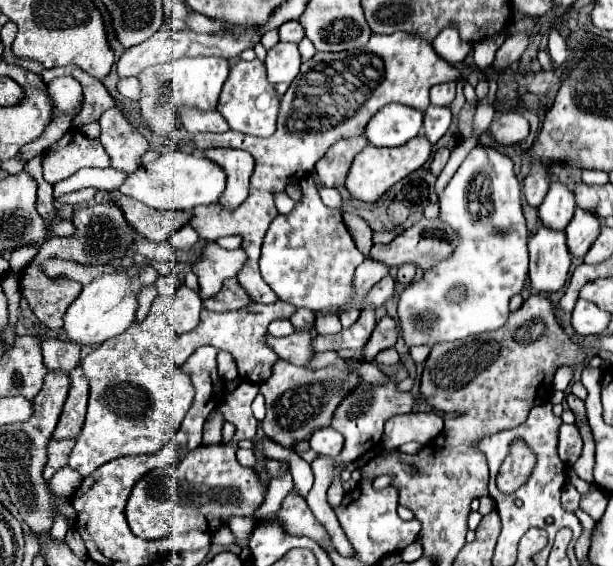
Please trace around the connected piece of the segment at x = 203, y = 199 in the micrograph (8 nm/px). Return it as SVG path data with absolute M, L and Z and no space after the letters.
M169 150L155 162L139 166L137 172L129 174L119 186L119 192L131 196L155 210L193 210L201 204L215 204L225 190L225 172L211 160L199 154L187 154L181 150Z

